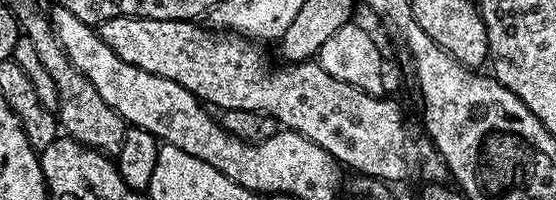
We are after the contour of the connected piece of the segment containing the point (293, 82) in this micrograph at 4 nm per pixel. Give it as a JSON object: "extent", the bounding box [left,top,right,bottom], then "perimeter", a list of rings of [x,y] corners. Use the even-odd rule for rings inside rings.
{"extent":[98,16,449,184],"perimeter":[[[119,16],[102,22],[98,25],[98,31],[102,42],[106,42],[106,46],[110,46],[110,50],[122,58],[122,62],[130,62],[130,66],[138,66],[138,70],[178,82],[178,86],[190,90],[197,100],[213,109],[254,110],[273,116],[277,125],[302,134],[310,142],[322,146],[326,154],[334,157],[345,169],[353,168],[356,171],[353,173],[360,176],[385,182],[421,176],[428,184],[444,184],[449,179],[448,167],[433,148],[432,141],[427,138],[416,141],[412,137],[404,121],[404,112],[394,101],[384,96],[371,96],[369,92],[350,86],[350,82],[334,78],[334,74],[326,74],[315,59],[288,62],[283,65],[285,68],[276,68],[272,72],[259,43],[239,34],[203,32],[198,25],[191,20],[147,20],[137,16]]]}

